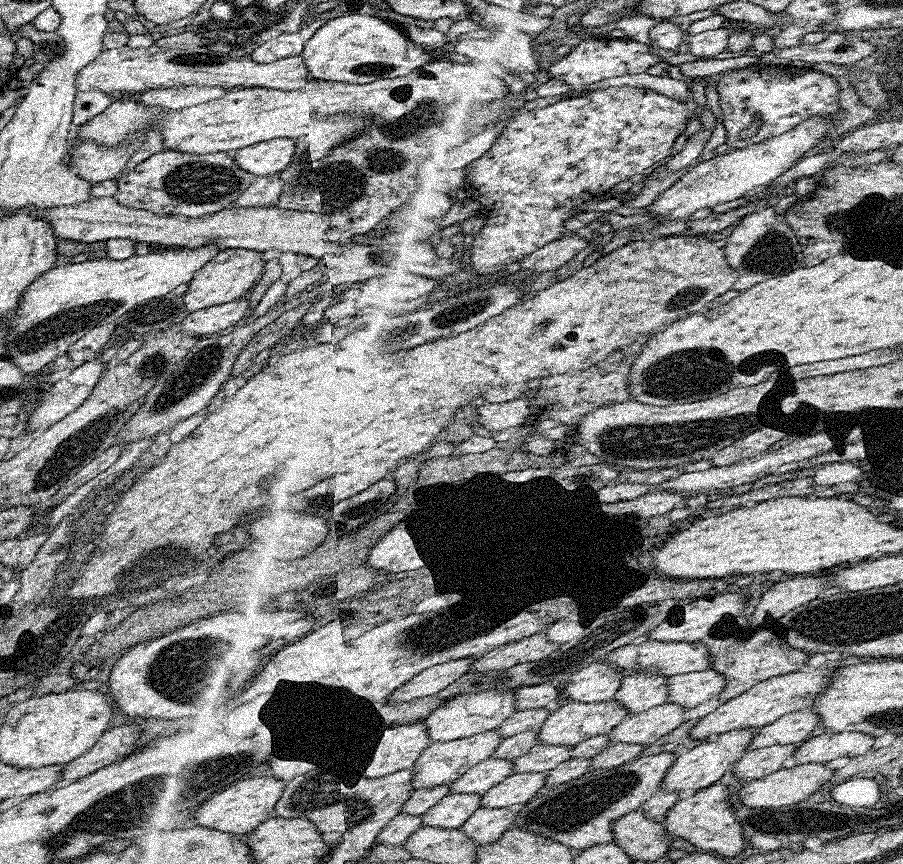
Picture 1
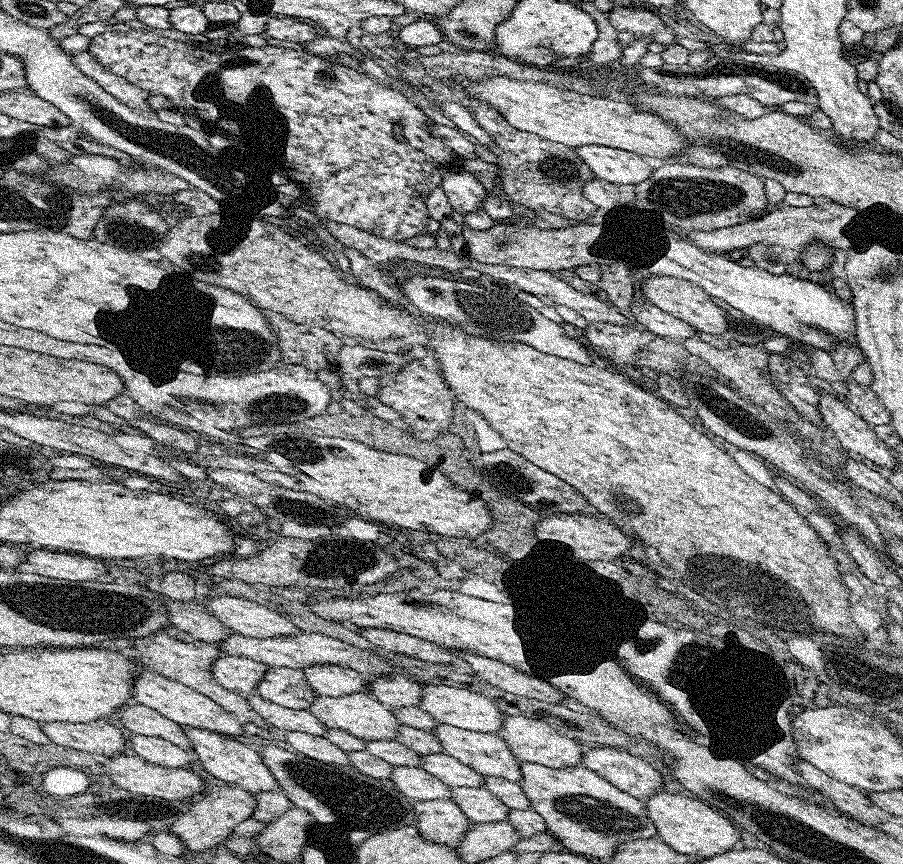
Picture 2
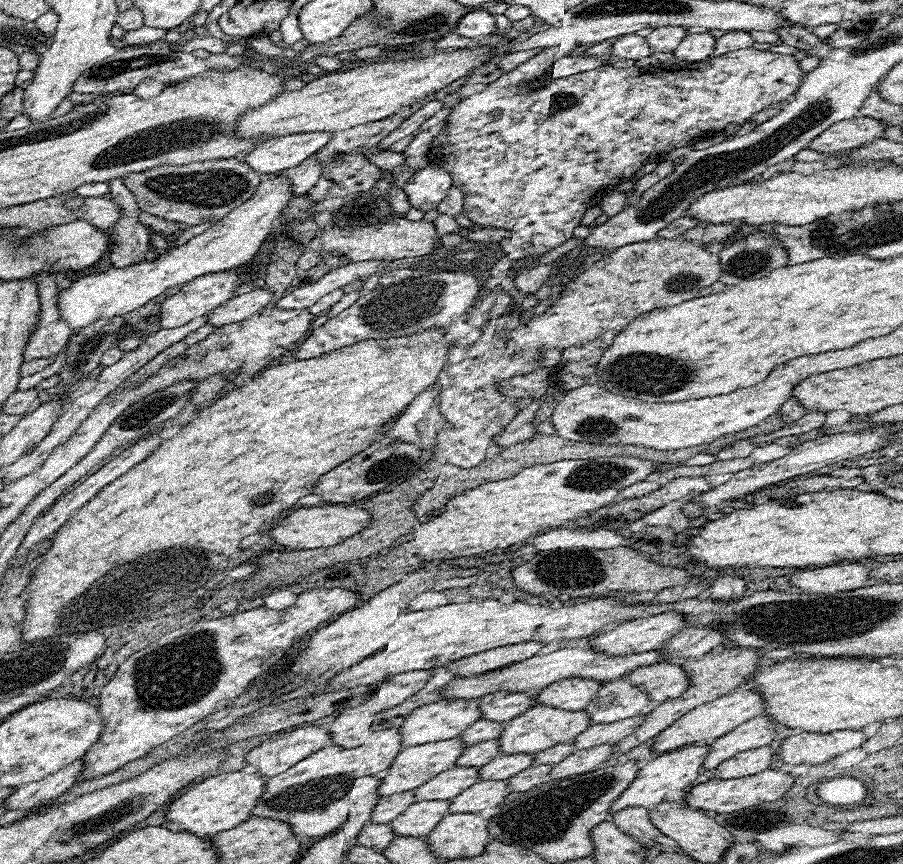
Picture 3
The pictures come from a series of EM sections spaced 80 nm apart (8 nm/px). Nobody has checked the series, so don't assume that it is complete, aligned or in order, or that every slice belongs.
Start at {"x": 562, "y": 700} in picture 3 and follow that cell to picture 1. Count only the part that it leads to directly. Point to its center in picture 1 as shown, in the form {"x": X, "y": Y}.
{"x": 599, "y": 682}

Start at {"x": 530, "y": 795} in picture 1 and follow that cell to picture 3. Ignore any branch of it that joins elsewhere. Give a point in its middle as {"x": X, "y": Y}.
{"x": 481, "y": 795}

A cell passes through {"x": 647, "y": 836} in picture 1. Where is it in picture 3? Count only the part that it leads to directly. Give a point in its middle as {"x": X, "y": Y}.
{"x": 615, "y": 856}

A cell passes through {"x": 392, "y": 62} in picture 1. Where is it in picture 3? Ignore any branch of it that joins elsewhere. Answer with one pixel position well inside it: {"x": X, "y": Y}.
{"x": 322, "y": 18}

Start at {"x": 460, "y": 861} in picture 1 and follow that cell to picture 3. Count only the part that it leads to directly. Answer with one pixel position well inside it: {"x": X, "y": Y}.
{"x": 412, "y": 852}

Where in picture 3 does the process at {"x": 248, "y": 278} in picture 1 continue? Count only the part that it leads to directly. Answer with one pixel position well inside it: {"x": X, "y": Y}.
{"x": 205, "y": 293}

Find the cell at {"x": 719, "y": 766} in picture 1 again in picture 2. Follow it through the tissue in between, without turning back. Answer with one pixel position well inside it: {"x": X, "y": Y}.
{"x": 222, "y": 756}

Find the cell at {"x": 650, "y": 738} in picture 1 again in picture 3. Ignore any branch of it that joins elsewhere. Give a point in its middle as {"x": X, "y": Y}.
{"x": 596, "y": 735}

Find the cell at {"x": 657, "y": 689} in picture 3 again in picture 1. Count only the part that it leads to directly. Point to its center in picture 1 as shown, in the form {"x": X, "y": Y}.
{"x": 689, "y": 690}

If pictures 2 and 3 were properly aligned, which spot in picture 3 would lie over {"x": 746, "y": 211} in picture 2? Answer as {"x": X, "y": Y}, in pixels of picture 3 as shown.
{"x": 148, "y": 201}

